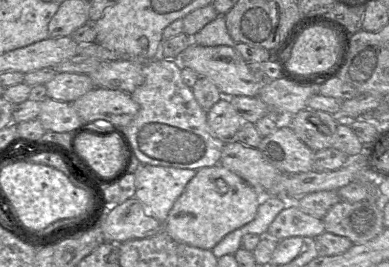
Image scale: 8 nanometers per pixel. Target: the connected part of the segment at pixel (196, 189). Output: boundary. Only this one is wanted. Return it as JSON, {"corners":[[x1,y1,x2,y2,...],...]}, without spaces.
{"corners":[[222,165,203,167,197,170,174,203,163,231,179,243,211,250,227,234,256,217,261,199,259,192]]}

